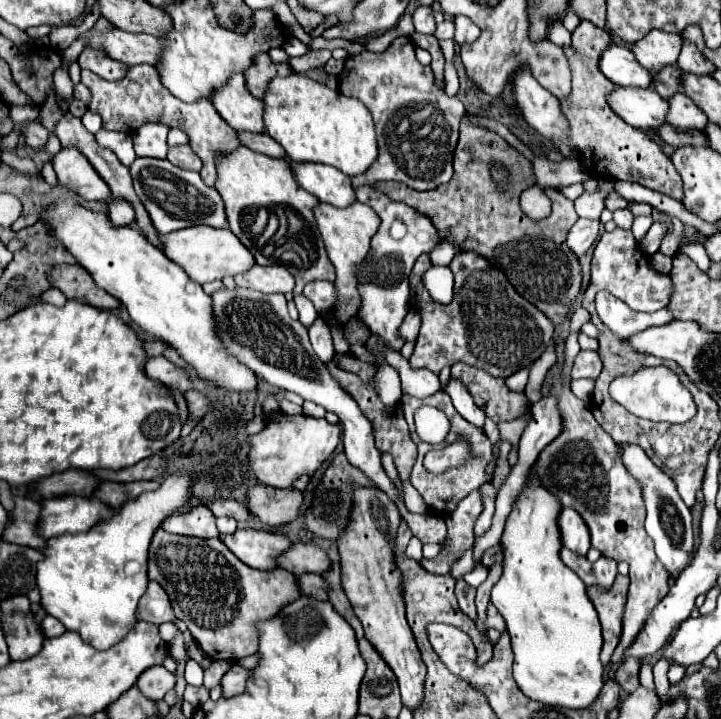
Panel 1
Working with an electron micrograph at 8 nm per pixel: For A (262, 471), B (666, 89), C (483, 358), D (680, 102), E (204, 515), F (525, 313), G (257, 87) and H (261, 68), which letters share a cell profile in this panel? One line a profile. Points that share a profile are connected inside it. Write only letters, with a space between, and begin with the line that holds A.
A
B
C F
D
E
G H

